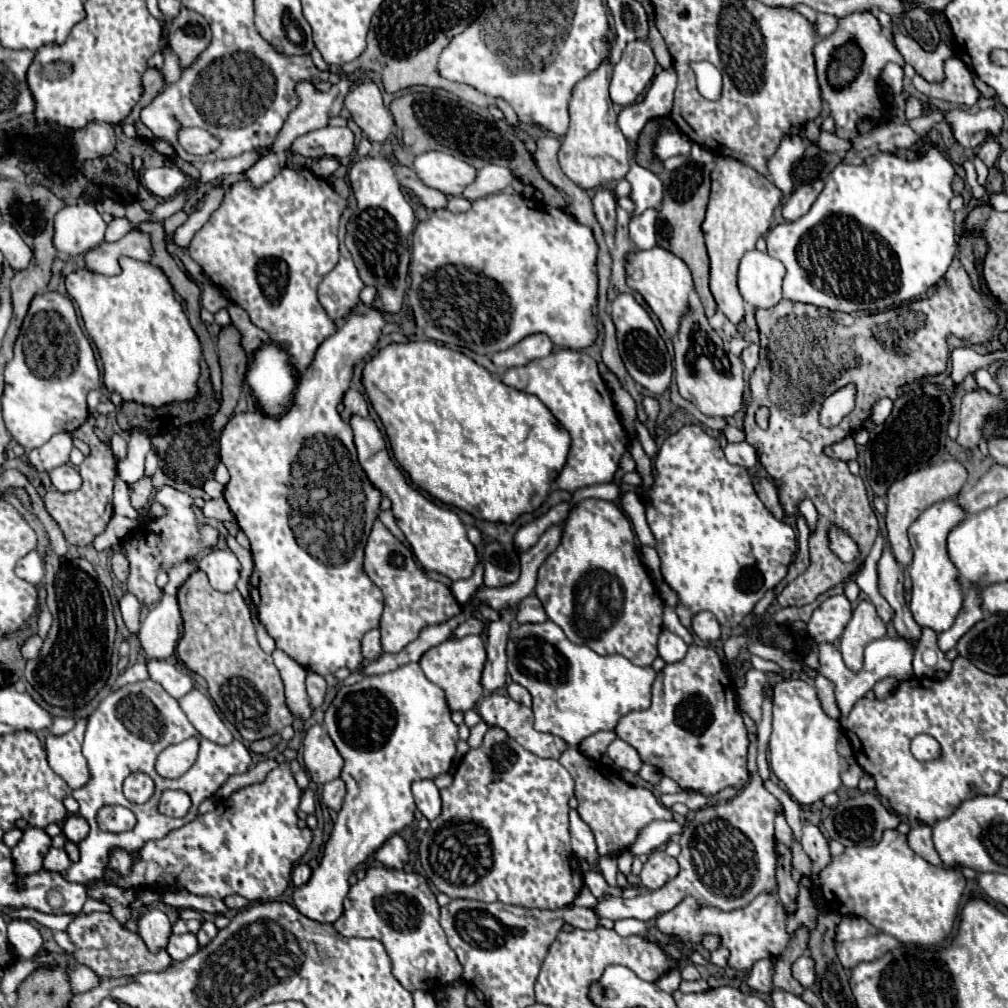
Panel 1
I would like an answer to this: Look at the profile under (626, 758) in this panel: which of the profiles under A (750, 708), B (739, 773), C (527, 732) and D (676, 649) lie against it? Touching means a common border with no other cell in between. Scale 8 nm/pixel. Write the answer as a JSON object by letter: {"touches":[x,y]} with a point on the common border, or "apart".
{"A":"apart","B":{"touches":[633,747]},"C":"apart","D":"apart"}

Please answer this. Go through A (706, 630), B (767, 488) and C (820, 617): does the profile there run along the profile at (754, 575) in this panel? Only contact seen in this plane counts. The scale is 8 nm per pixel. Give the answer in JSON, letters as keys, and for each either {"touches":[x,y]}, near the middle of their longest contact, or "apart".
{"A":{"touches":[707,611]},"B":{"touches":[763,502]},"C":"apart"}

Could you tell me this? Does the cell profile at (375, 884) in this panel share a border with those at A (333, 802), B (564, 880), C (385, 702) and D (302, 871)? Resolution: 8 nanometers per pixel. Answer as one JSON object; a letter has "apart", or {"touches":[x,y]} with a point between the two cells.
{"A":"apart","B":{"touches":[428,881]},"C":{"touches":[342,906]},"D":"apart"}

